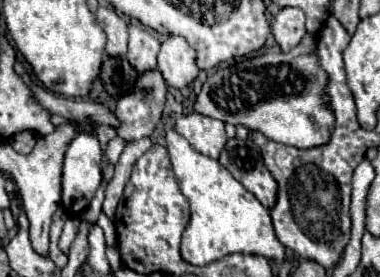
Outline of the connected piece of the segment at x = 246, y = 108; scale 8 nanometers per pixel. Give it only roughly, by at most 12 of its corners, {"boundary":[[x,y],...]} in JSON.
{"boundary":[[319,34],[211,72],[195,110],[301,150],[335,114]]}

